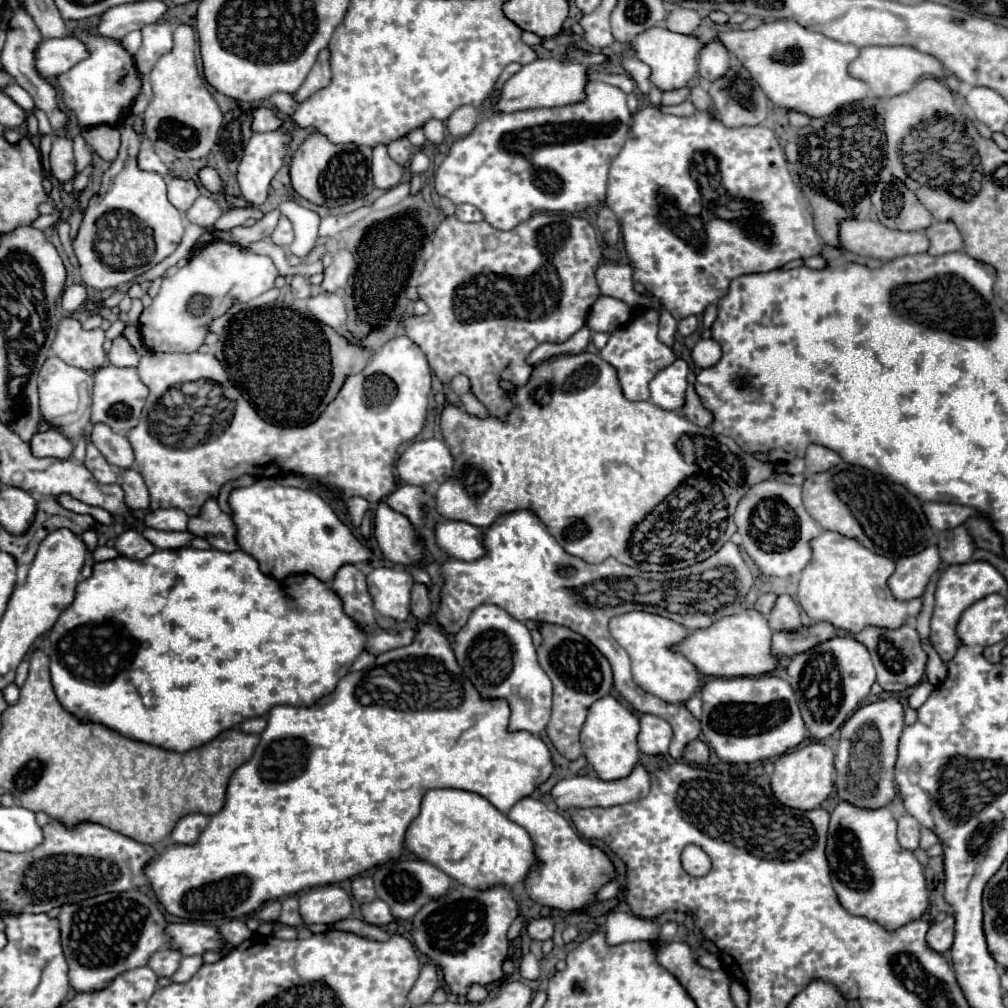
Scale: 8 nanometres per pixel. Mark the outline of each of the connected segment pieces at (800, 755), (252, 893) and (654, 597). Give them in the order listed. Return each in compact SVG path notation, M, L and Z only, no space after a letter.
M811 742L797 750L785 752L775 760L775 772L771 774L771 790L783 806L795 810L813 810L819 808L833 790L835 782L835 766L833 766L833 750L827 744Z
M415 584L411 590L411 612L417 612L417 636L409 646L393 648L377 656L377 660L361 670L351 672L343 676L337 684L337 688L321 698L311 708L295 708L295 706L275 706L269 712L267 728L261 732L261 742L249 762L239 766L227 788L227 800L219 814L211 816L209 826L201 832L197 844L193 846L181 846L171 844L165 848L151 864L147 864L145 874L151 882L151 888L159 902L165 906L165 910L173 916L191 920L191 922L223 922L223 920L235 920L245 914L251 914L259 906L263 906L267 900L277 900L289 894L297 894L307 888L323 886L323 884L337 884L343 880L353 878L355 874L363 874L369 868L375 868L379 864L385 864L387 860L395 860L403 852L405 844L405 832L413 818L419 814L419 806L423 796L433 788L457 788L475 792L483 798L487 798L499 812L507 814L515 802L519 802L525 796L531 796L551 774L553 774L553 756L547 744L539 736L531 736L531 732L507 732L507 720L511 716L511 708L503 704L503 700L483 700L479 692L475 692L475 686L467 676L463 676L463 670L459 668L455 660L455 652L443 630L429 622L431 618L431 600L427 596L427 588L421 584Z
M519 510L497 518L495 524L487 528L483 540L487 550L483 558L473 562L449 558L441 566L447 584L443 586L441 606L437 612L439 626L447 634L455 634L459 628L463 628L463 624L467 624L475 608L481 604L495 604L519 622L539 620L579 632L609 660L613 668L615 690L637 712L655 714L673 726L673 744L669 746L669 754L679 760L683 756L685 744L699 736L699 722L685 706L663 702L631 680L629 656L617 642L613 642L607 624L613 616L623 612L655 610L655 614L671 618L683 624L687 630L695 630L707 628L707 624L713 624L717 618L735 614L743 608L745 596L755 582L739 552L739 546L727 542L705 562L661 574L635 570L631 566L619 564L615 558L607 558L601 564L585 564L581 558L569 556L547 532L541 520L529 510Z

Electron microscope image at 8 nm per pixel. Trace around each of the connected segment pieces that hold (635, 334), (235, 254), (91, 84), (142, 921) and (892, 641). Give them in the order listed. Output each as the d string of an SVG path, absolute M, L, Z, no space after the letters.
M635 310L633 320L627 322L623 328L611 332L607 346L601 350L601 358L617 370L617 378L623 388L623 396L627 400L647 400L649 380L661 368L669 366L675 360L671 348L659 342L657 326L659 326L659 314L655 310Z
M217 240L205 244L177 270L179 272L173 276L163 278L163 286L153 298L153 304L141 312L139 330L147 350L197 352L209 334L209 324L231 306L233 298L241 302L253 300L273 288L277 278L271 258L249 254L237 244L223 244Z
M95 26L81 28L77 38L87 44L91 56L59 76L59 86L63 88L63 102L71 112L75 112L81 126L115 126L119 122L119 116L131 108L131 102L139 94L143 74L137 72L133 56L121 46L121 42L99 36L95 32Z
M139 890L99 894L79 904L63 904L59 912L59 924L61 924L61 944L63 944L67 964L69 964L69 982L77 992L89 992L89 990L103 988L115 978L115 974L121 974L131 968L147 966L149 958L159 948L171 942L171 938L165 932L167 920L165 920L163 910L151 896Z
M903 624L897 630L887 630L887 628L865 628L857 636L853 636L861 644L867 646L871 652L875 670L877 670L877 682L885 692L905 692L907 688L917 686L927 670L927 654L921 648L919 634L913 626Z

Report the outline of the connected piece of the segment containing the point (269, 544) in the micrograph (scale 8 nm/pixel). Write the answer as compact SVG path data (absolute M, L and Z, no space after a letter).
M267 478L247 488L235 488L229 504L233 508L239 548L251 554L259 562L261 572L277 582L311 574L327 584L343 564L371 562L371 548L355 538L351 528L337 518L331 506L313 489L281 486L277 480Z

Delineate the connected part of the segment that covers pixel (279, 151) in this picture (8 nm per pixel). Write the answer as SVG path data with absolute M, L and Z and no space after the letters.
M291 130L253 134L245 146L243 160L237 170L241 194L253 204L261 206L267 200L273 176L285 164L291 144Z

